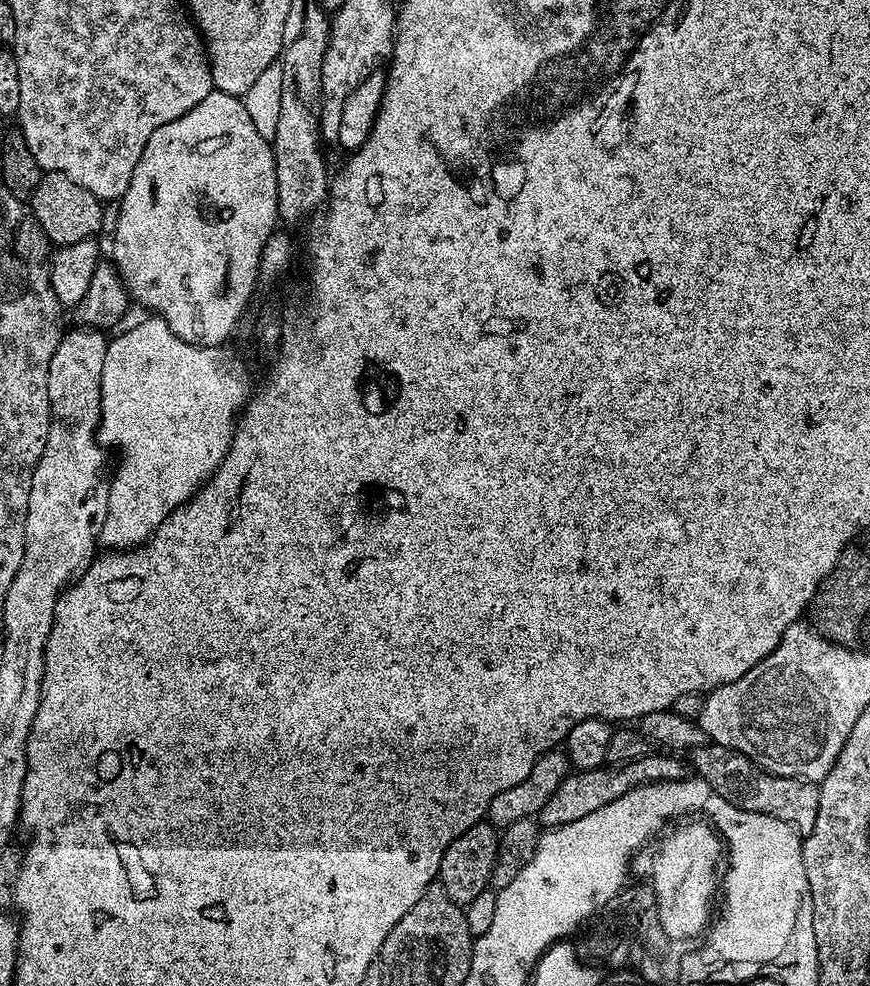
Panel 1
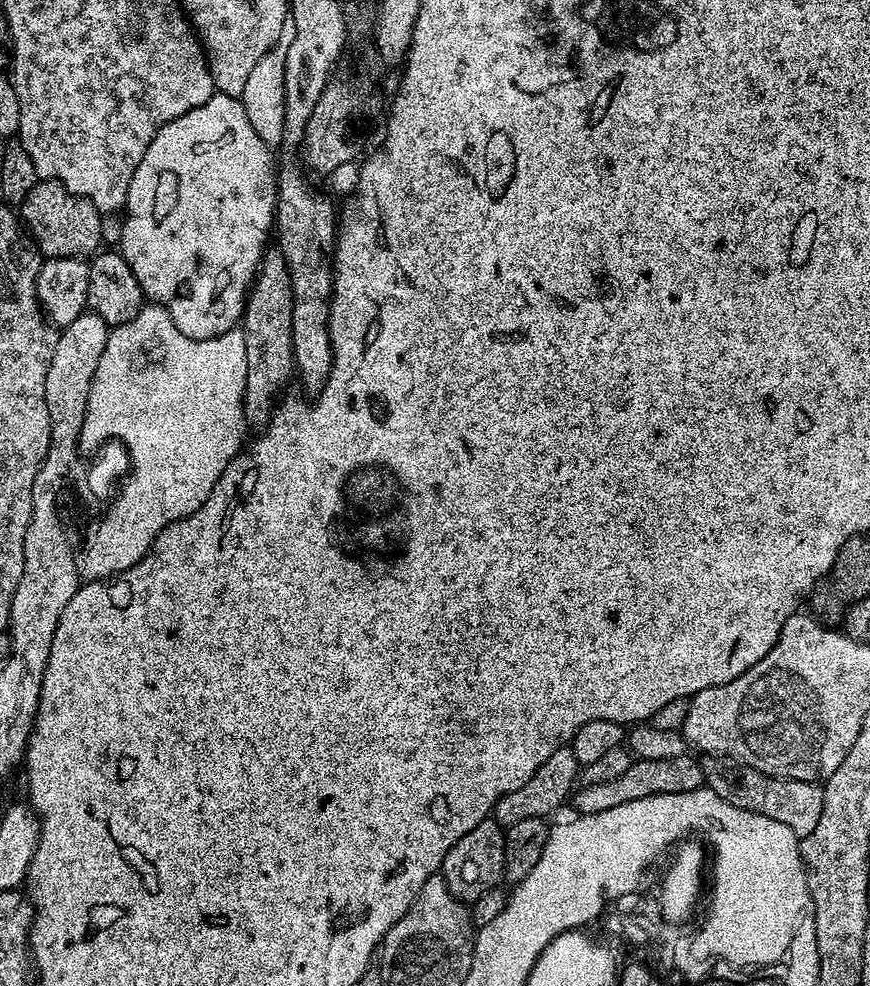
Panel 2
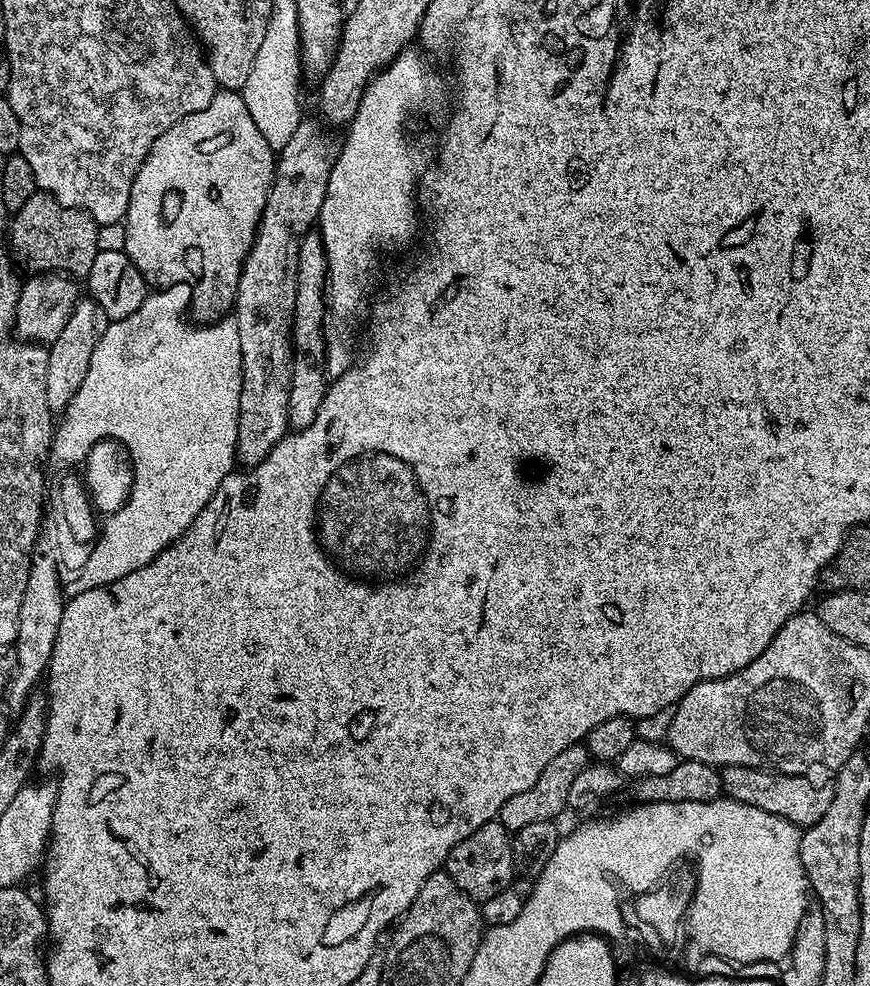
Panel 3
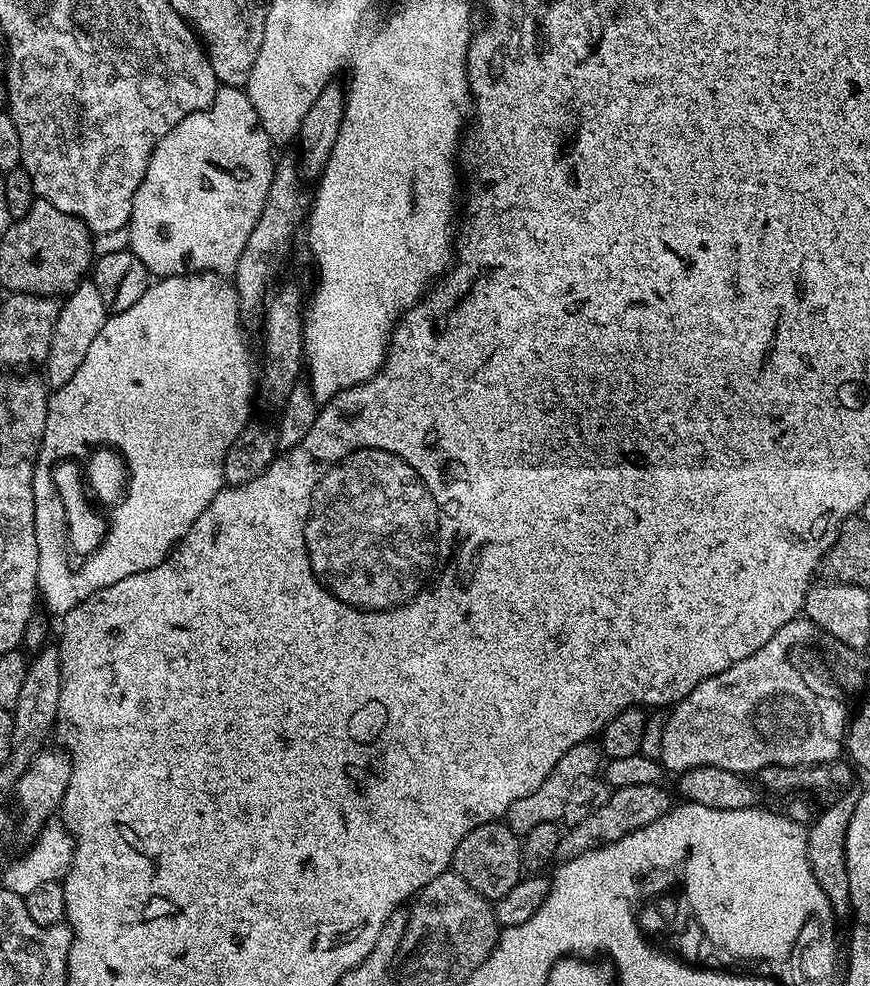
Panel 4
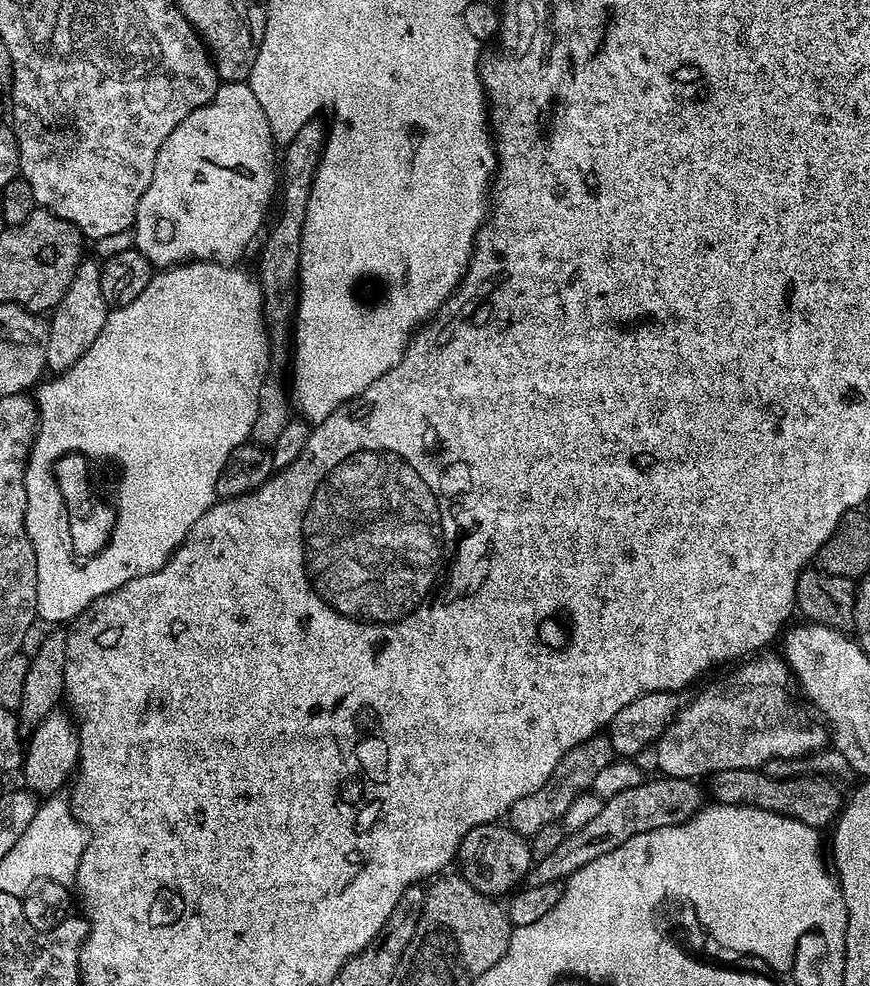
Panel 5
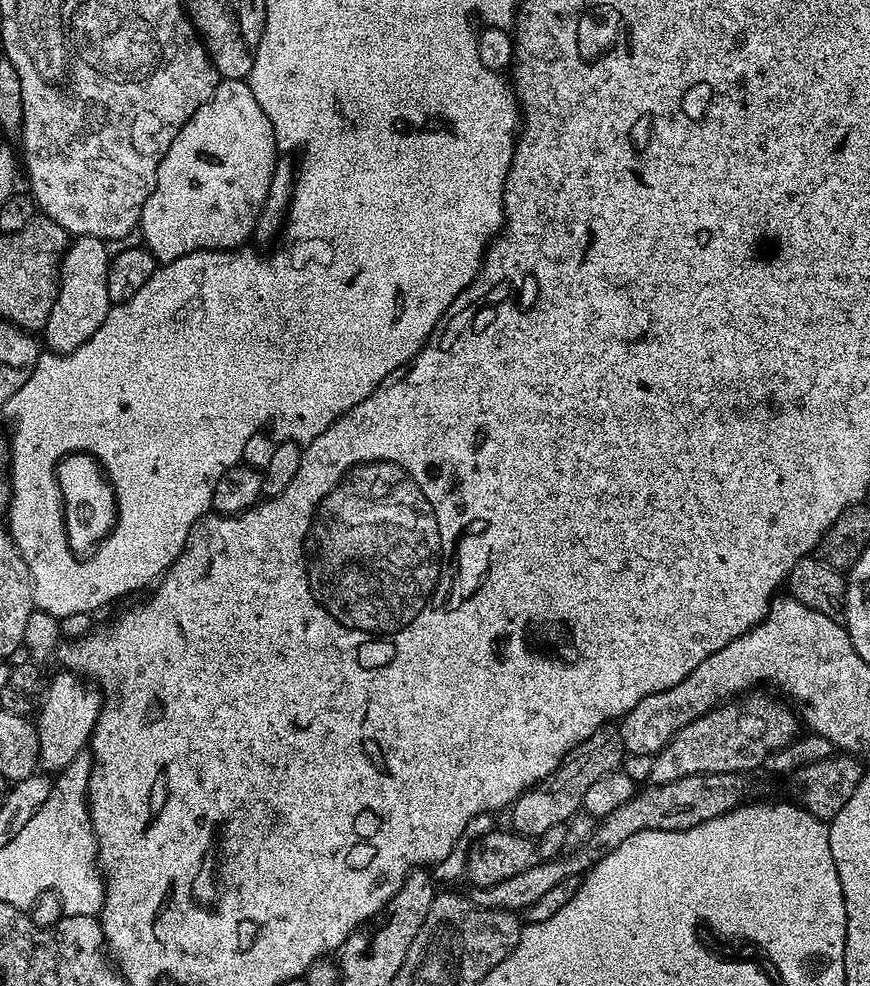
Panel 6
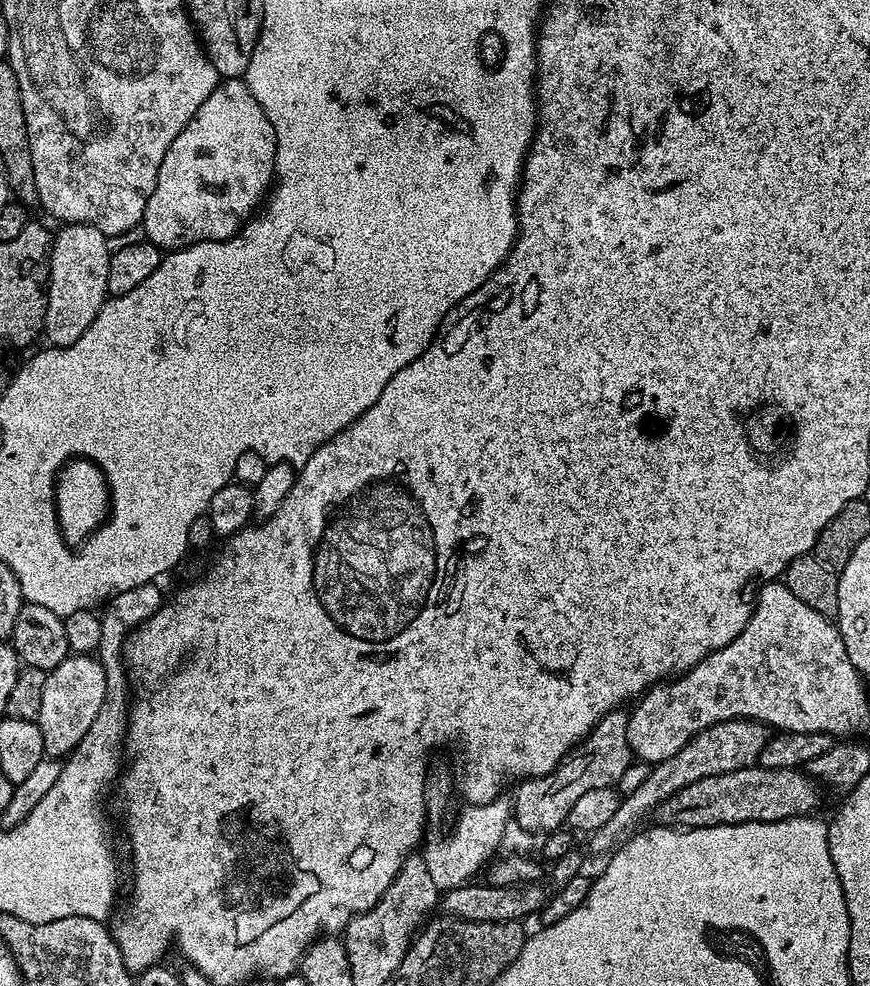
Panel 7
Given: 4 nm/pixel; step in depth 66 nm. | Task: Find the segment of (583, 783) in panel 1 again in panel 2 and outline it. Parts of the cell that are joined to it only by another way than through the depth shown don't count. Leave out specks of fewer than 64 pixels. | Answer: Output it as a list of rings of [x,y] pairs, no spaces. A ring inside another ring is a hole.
[[[685,752],[672,759],[635,759],[618,778],[577,787],[574,792],[575,811],[582,816],[602,814],[602,810],[611,810],[613,806],[622,806],[626,802],[635,802],[636,799],[652,797],[654,794],[689,793],[690,790],[701,788],[704,784],[703,765],[695,755],[691,755]]]

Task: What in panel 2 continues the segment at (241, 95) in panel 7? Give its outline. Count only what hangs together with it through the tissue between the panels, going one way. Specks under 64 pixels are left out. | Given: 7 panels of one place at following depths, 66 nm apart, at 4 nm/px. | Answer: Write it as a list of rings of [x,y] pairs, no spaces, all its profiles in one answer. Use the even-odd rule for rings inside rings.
[[[214,94],[202,106],[182,114],[174,122],[166,122],[154,134],[150,146],[146,146],[146,154],[142,154],[142,162],[138,162],[138,170],[134,170],[134,178],[130,178],[130,190],[126,213],[128,217],[120,228],[120,245],[118,251],[126,258],[130,270],[134,270],[134,278],[138,278],[138,286],[142,286],[145,297],[149,301],[166,306],[172,315],[172,323],[182,334],[191,340],[209,340],[233,331],[241,323],[244,314],[244,303],[248,301],[248,290],[260,270],[260,260],[265,254],[268,232],[273,231],[276,214],[276,174],[278,168],[274,163],[274,152],[269,144],[262,142],[258,134],[254,134],[254,126],[250,126],[250,118],[246,118],[243,103],[237,97]]]

